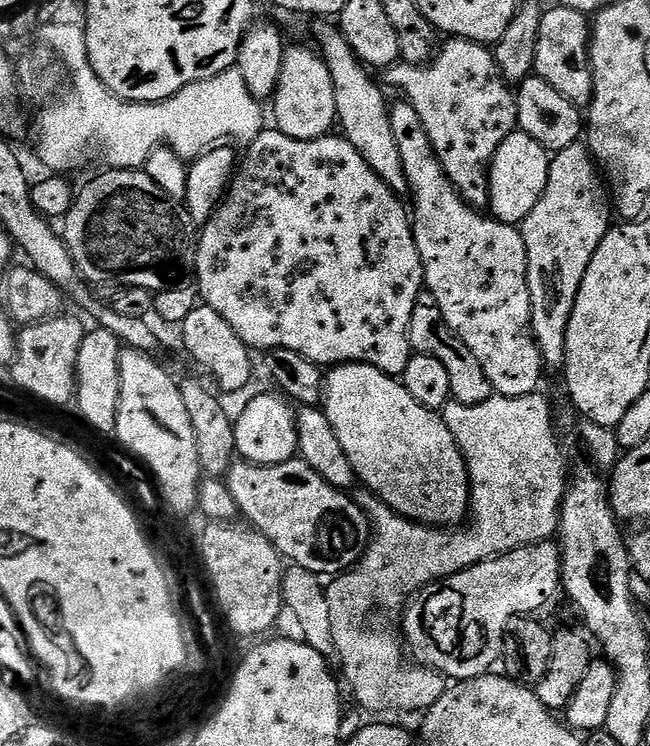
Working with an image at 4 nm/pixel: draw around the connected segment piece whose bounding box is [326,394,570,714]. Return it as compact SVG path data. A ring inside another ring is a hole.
M494 394L491 396L489 400L486 402L482 402L478 406L462 406L461 404L457 404L455 402L450 402L448 405L442 409L442 415L444 418L444 421L446 422L446 426L450 430L450 434L454 434L454 438L458 442L458 446L460 447L460 452L464 456L464 461L466 462L466 466L468 467L468 487L470 489L470 519L467 521L466 526L429 526L427 524L418 524L415 520L407 520L406 517L400 516L397 512L394 511L392 508L388 508L386 505L383 504L382 501L376 499L375 496L371 494L364 494L364 497L359 497L358 503L361 508L364 509L365 512L368 514L368 519L372 525L372 538L368 542L368 548L366 551L364 551L364 557L360 559L360 563L356 565L354 568L349 568L348 571L340 573L339 576L335 577L327 585L326 593L328 598L328 604L330 608L330 626L333 627L333 646L335 648L335 655L337 657L340 656L340 670L342 674L340 673L341 679L343 680L343 683L345 684L345 687L349 688L349 690L352 692L353 698L356 700L357 704L364 710L372 713L372 714L382 714L384 712L417 712L417 714L422 714L428 710L430 706L434 704L434 702L438 702L438 699L442 696L442 694L445 693L446 688L448 687L448 682L445 677L440 675L440 673L433 671L431 668L426 668L423 665L417 665L412 662L407 662L406 664L404 662L404 648L401 644L401 641L399 640L399 637L397 638L390 632L387 632L384 628L368 628L365 630L364 633L361 634L360 637L356 640L356 628L360 628L363 626L364 623L368 620L368 615L371 614L372 611L375 610L375 608L396 608L399 609L401 605L405 603L406 598L411 597L413 594L420 591L421 588L425 588L427 584L432 584L436 580L444 580L447 578L447 576L452 576L455 574L455 572L461 572L462 570L466 570L467 568L473 568L476 564L482 563L484 560L493 560L496 556L504 556L507 552L512 552L516 548L522 548L526 544L539 544L541 540L552 540L553 537L557 535L558 529L560 527L560 507L562 506L562 502L564 501L564 491L568 488L568 481L570 479L570 468L567 468L566 465L564 465L564 452L562 449L560 449L560 444L558 441L556 441L556 428L554 425L552 425L552 404L550 401L547 400L546 397L540 396L541 394L533 394L530 396L502 396L499 394Z

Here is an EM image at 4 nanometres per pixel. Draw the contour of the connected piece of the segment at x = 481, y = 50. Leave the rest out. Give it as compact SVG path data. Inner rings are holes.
M455 38L449 39L447 43L426 64L397 62L392 67L383 69L383 83L389 89L397 88L408 95L405 97L414 106L414 110L418 110L418 118L422 118L436 157L446 170L450 182L460 191L460 196L467 204L477 210L484 210L488 208L488 169L492 167L494 154L498 146L502 146L504 139L518 128L516 97L513 89L502 78L491 47L476 44L473 40Z

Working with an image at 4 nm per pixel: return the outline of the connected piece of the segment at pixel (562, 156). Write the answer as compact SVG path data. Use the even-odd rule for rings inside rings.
M577 142L566 146L566 150L555 153L548 166L546 190L542 190L542 198L538 198L538 206L534 206L534 210L530 210L523 224L519 225L522 238L526 242L526 258L528 259L532 337L536 339L545 369L560 370L564 367L566 326L570 326L570 314L574 310L578 290L582 286L582 278L586 278L590 258L594 258L598 246L602 246L602 238L606 238L609 228L613 227L612 216L614 217L614 208L610 203L610 192L606 187L605 177L587 143Z

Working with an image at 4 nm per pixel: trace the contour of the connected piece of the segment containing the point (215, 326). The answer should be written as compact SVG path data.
M197 306L190 310L190 314L186 314L178 332L184 339L184 348L192 355L193 362L201 364L212 375L211 383L221 393L240 392L251 382L253 353L244 345L242 338L234 334L234 326L230 326L222 314L207 306Z

